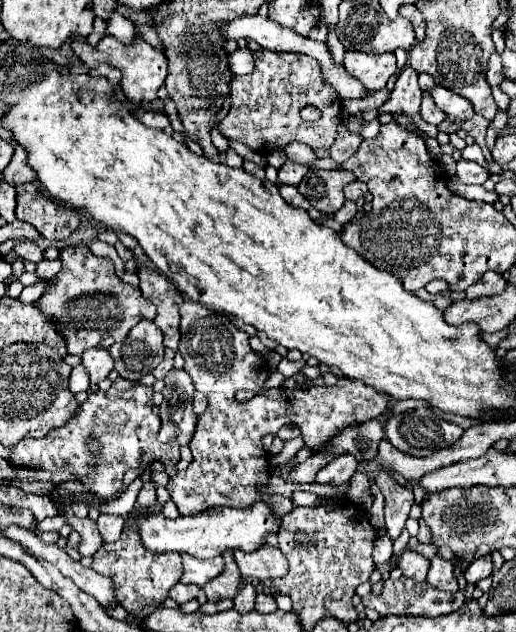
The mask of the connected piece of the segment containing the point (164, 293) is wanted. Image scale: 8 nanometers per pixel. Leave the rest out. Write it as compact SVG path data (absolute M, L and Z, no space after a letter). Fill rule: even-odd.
M142 268L138 272L138 276L140 276L142 294L148 300L152 300L158 308L158 316L156 316L154 322L164 332L164 346L176 350L178 340L180 340L180 332L178 332L180 314L178 314L178 308L184 302L180 290L168 278L158 274L156 270Z

